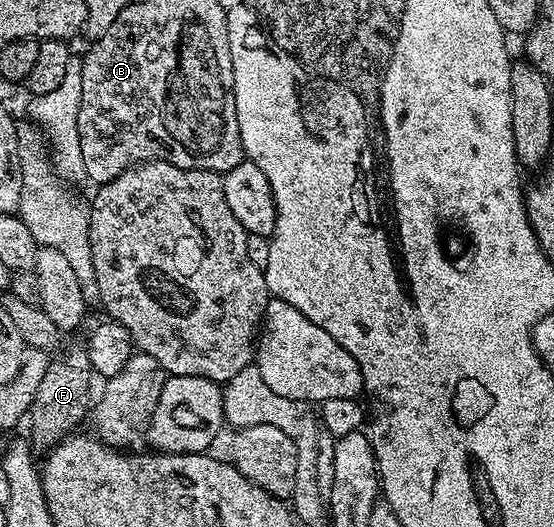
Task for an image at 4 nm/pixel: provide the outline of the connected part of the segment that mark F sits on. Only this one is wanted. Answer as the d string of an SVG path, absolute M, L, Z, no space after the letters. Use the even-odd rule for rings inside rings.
M83 344L66 350L61 357L53 356L49 360L46 367L46 375L42 378L42 383L38 387L38 395L34 395L34 403L30 410L30 421L32 417L32 437L30 436L30 444L37 454L47 455L51 453L52 448L60 444L67 437L73 436L79 430L76 428L83 421L86 421L90 413L90 406L94 401L92 381L94 382L94 374L92 372L92 364L90 363L90 355Z

